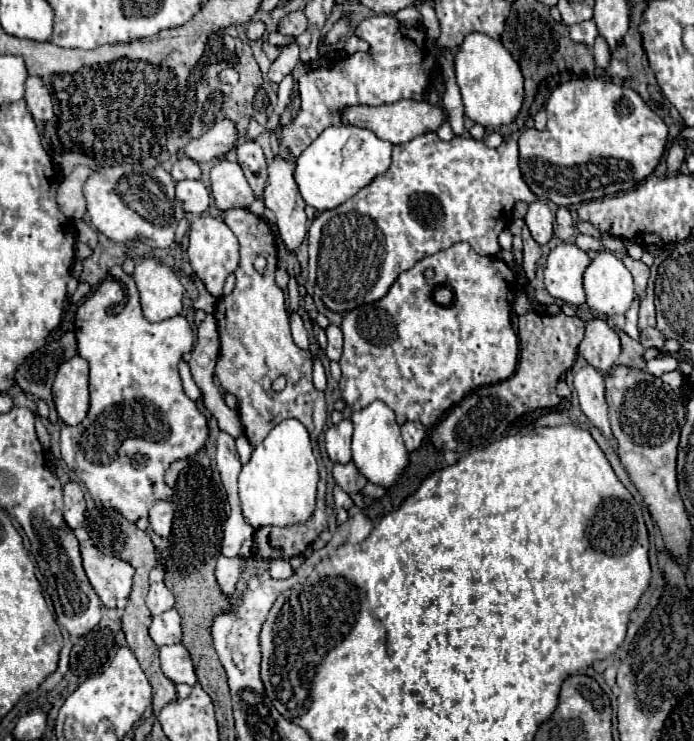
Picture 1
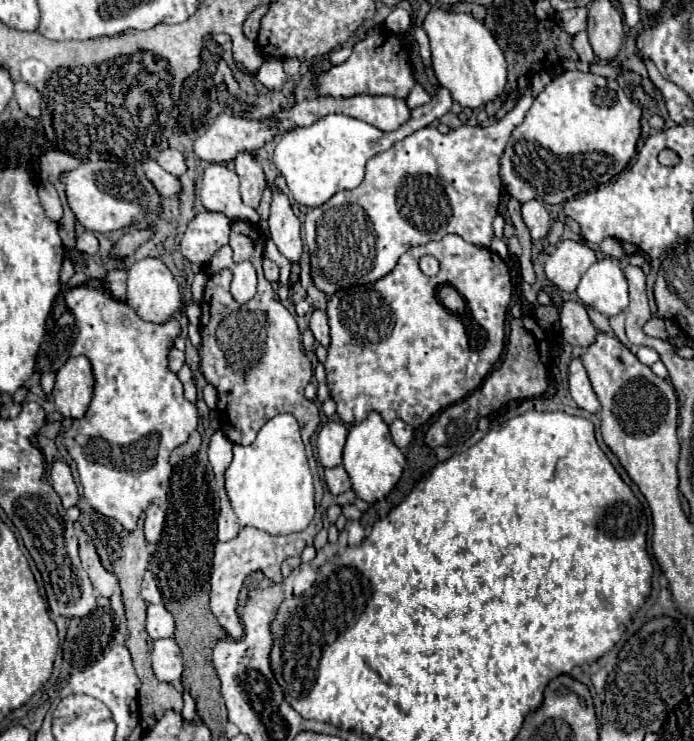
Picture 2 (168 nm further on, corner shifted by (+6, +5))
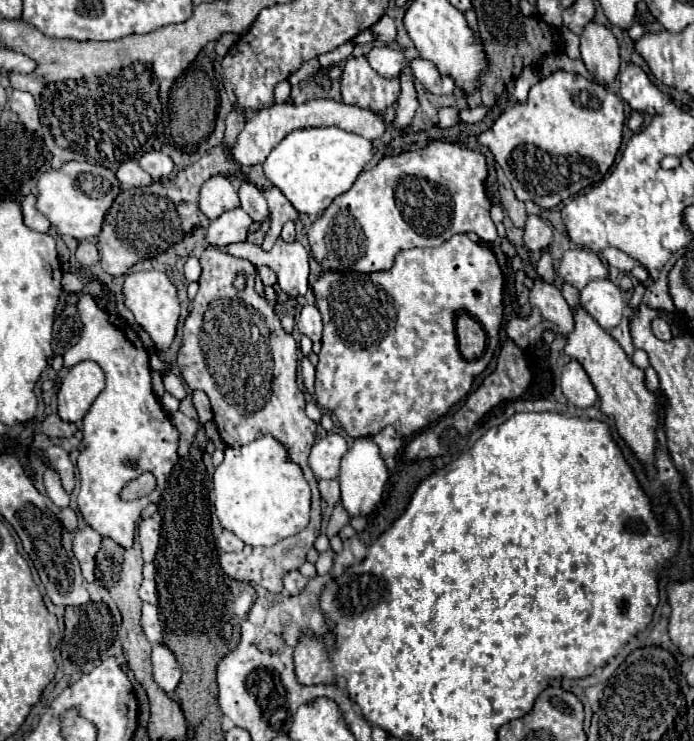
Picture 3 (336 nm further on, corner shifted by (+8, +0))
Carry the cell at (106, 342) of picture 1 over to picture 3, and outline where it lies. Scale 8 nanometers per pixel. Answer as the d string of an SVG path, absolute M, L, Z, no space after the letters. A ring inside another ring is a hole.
M83 295L77 303L83 333L77 345L73 345L63 357L65 367L73 367L85 359L95 361L105 377L107 387L95 399L89 413L83 417L83 449L77 459L79 469L79 495L77 507L85 523L91 525L101 537L113 539L117 545L129 549L135 537L135 525L141 511L149 503L157 503L161 491L167 485L167 477L177 463L179 431L171 417L161 409L149 375L149 357L139 341L137 333L119 317L107 315L97 307L91 295ZM151 471L157 477L157 487L147 497L135 501L121 501L119 493L123 485L141 473Z

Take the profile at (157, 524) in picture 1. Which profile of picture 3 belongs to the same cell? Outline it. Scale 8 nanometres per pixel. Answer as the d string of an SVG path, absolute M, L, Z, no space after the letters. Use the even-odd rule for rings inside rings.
M155 517L141 521L139 541L141 541L141 549L143 549L143 559L153 561L157 547L159 547L159 521Z

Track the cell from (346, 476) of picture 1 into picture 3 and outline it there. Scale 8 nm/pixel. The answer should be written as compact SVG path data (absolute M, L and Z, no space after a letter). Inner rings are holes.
M321 479L319 493L321 493L321 499L325 499L329 507L335 507L339 503L339 481L337 479L331 479L331 481Z

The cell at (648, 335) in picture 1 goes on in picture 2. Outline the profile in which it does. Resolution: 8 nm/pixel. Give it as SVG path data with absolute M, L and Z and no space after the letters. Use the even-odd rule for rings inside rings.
M653 316L653 318L645 324L643 332L645 332L647 336L651 336L651 338L661 338L661 340L667 340L665 324L663 324L663 320L661 320L661 318L655 318L655 316Z

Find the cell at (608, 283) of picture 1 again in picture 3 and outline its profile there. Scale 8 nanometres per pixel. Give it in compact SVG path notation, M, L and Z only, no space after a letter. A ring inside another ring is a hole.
M595 279L581 291L581 305L603 329L613 329L621 323L625 295L613 281Z

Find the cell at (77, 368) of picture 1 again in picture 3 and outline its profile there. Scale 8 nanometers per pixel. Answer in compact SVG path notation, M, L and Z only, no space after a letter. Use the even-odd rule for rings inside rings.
M95 361L77 363L75 367L69 369L57 393L59 417L71 423L81 421L103 389L105 389L103 369Z

